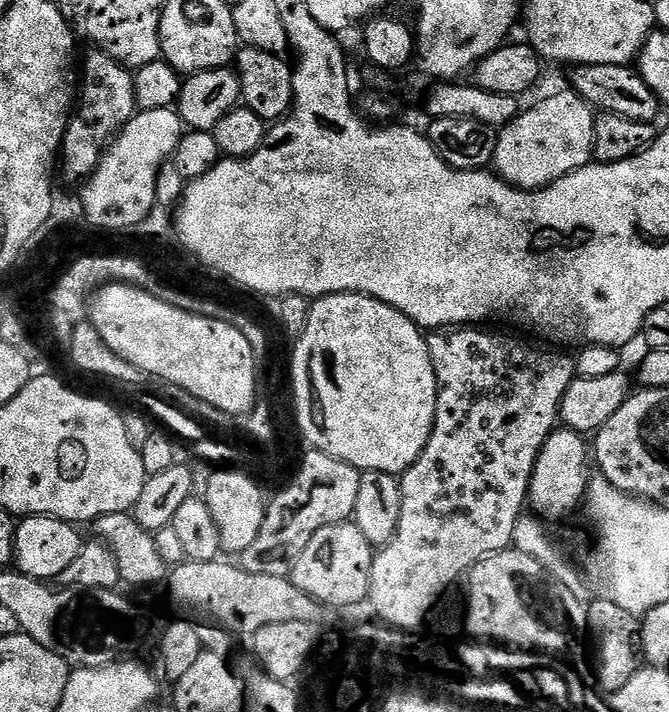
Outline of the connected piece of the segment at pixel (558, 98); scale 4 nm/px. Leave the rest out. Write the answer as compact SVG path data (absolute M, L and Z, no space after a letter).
M575 91L556 92L533 108L525 107L514 122L499 129L494 168L516 188L535 190L593 163L594 122L597 113Z

